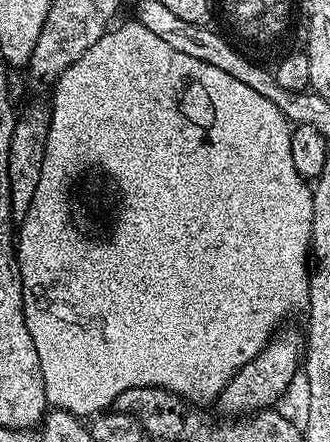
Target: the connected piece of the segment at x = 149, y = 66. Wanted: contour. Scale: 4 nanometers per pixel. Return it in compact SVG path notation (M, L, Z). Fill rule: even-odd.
M136 19L124 22L119 29L114 28L107 28L106 34L100 39L96 39L96 43L92 43L92 47L88 47L88 51L84 51L81 59L72 63L58 76L57 81L53 82L54 105L52 104L48 143L44 151L40 183L36 186L32 207L28 207L28 215L20 222L20 228L16 233L18 266L24 287L24 323L28 323L28 332L32 335L32 347L36 347L36 356L40 359L40 375L44 375L44 395L47 406L63 409L83 419L93 418L95 415L109 410L114 404L116 395L120 395L120 391L128 391L132 387L167 389L169 393L175 393L177 397L181 397L187 403L198 403L194 401L213 402L219 391L230 382L232 375L236 375L236 371L240 371L240 367L244 367L244 363L254 359L258 352L272 340L276 330L283 324L281 321L289 313L296 312L301 305L303 308L310 299L311 270L308 268L308 258L311 256L310 236L312 235L314 190L308 184L307 178L300 176L292 164L292 139L290 138L292 126L280 111L280 107L276 107L276 103L264 99L264 95L252 91L252 87L240 83L240 79L232 79L232 75L228 75L228 71L220 71L220 67L212 67L212 63L204 63L204 59L192 59L192 55L183 55L181 51L176 51L176 47L164 43L164 39L159 39L153 31L148 31L148 27L144 27Z

